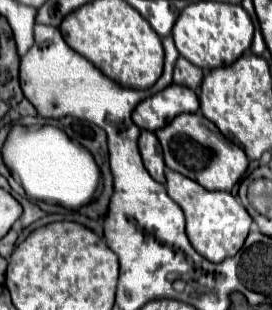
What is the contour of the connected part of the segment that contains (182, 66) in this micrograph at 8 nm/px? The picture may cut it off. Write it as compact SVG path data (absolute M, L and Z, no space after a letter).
M179 58L177 64L175 64L175 74L173 74L173 80L177 84L183 84L183 86L189 86L193 90L199 90L201 88L201 80L203 80L203 70L193 66L191 62L187 62L185 58Z

